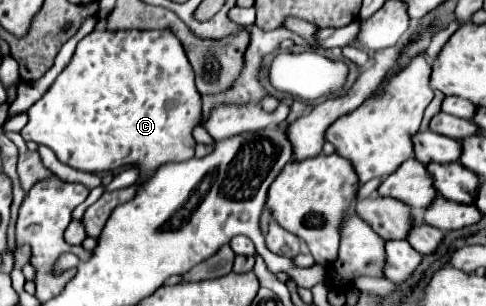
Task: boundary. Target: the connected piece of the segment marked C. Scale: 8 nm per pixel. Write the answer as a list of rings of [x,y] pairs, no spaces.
[[[163,29],[163,31],[93,31],[93,33],[89,33],[87,37],[83,37],[77,43],[71,63],[59,73],[59,77],[49,87],[49,91],[27,113],[29,113],[29,123],[21,129],[23,139],[51,147],[61,163],[65,163],[73,169],[81,169],[81,171],[105,171],[105,169],[119,169],[123,165],[137,163],[141,167],[141,171],[151,173],[167,161],[187,161],[195,155],[195,145],[197,145],[193,139],[193,129],[203,123],[201,93],[197,93],[197,87],[195,87],[193,67],[183,51],[181,41],[169,29]]]

